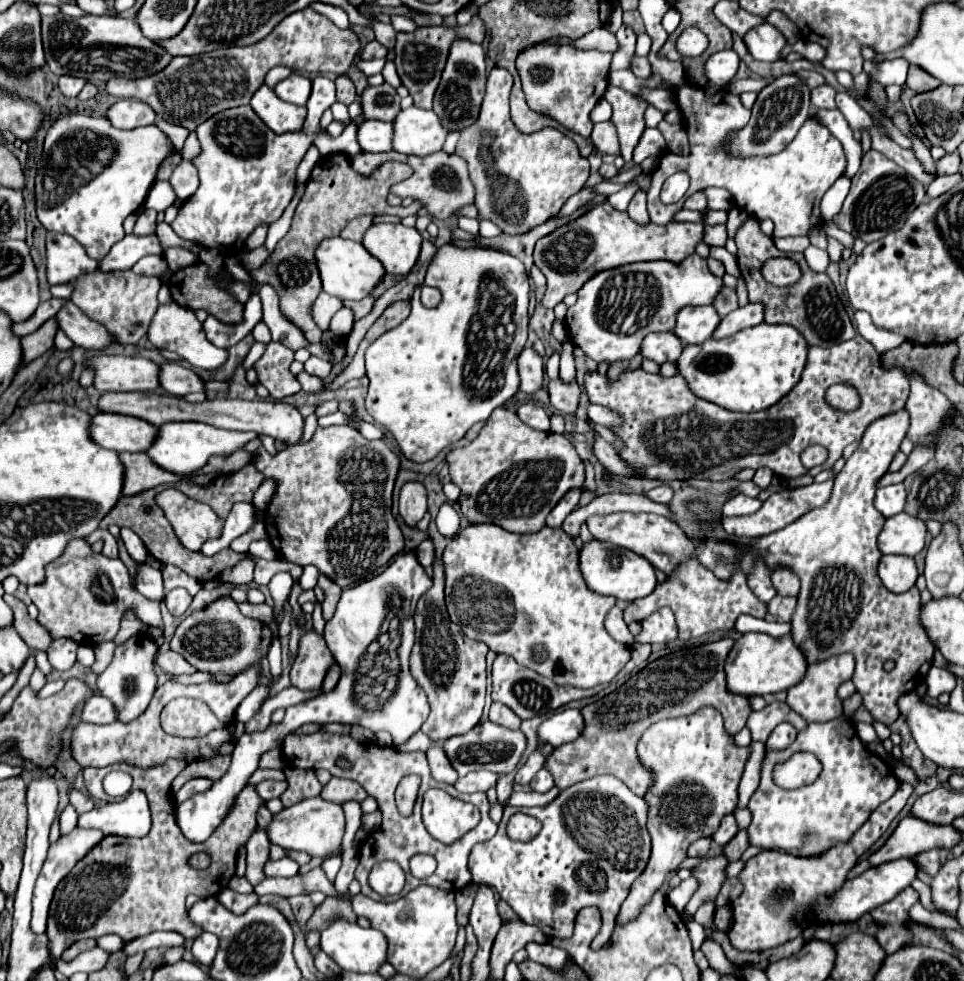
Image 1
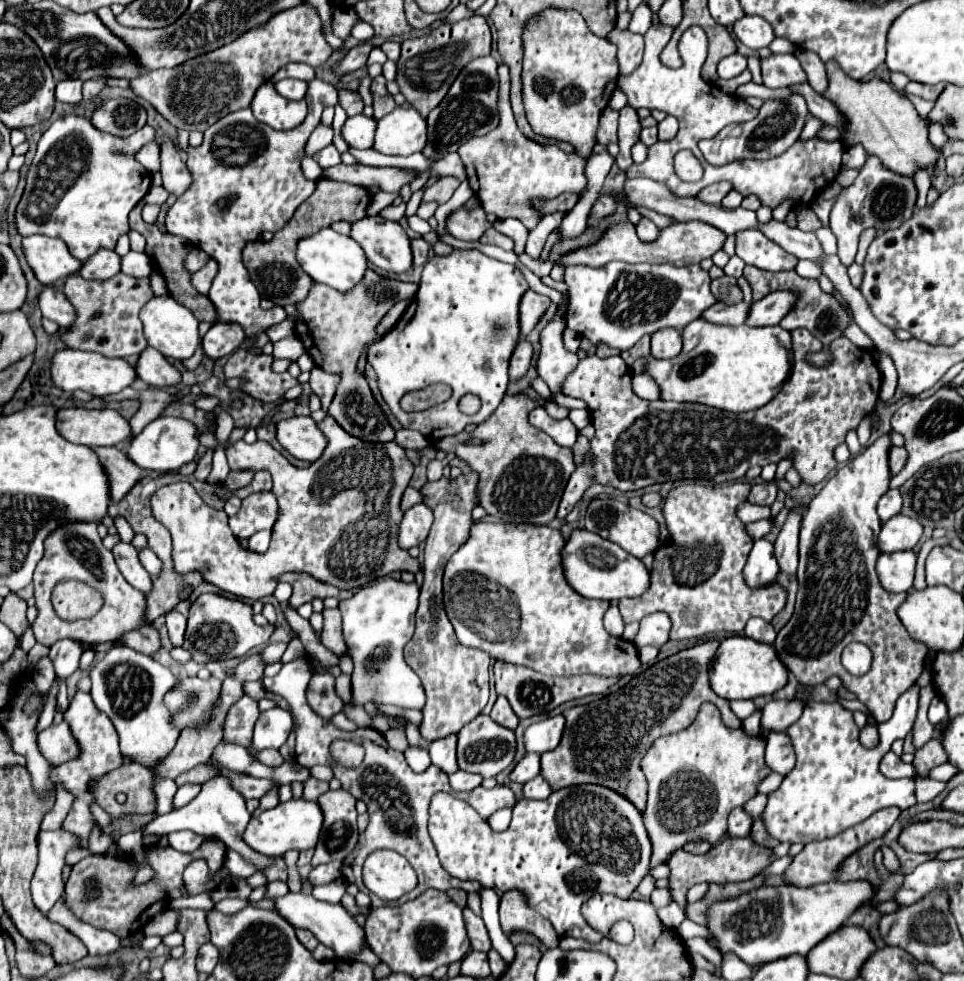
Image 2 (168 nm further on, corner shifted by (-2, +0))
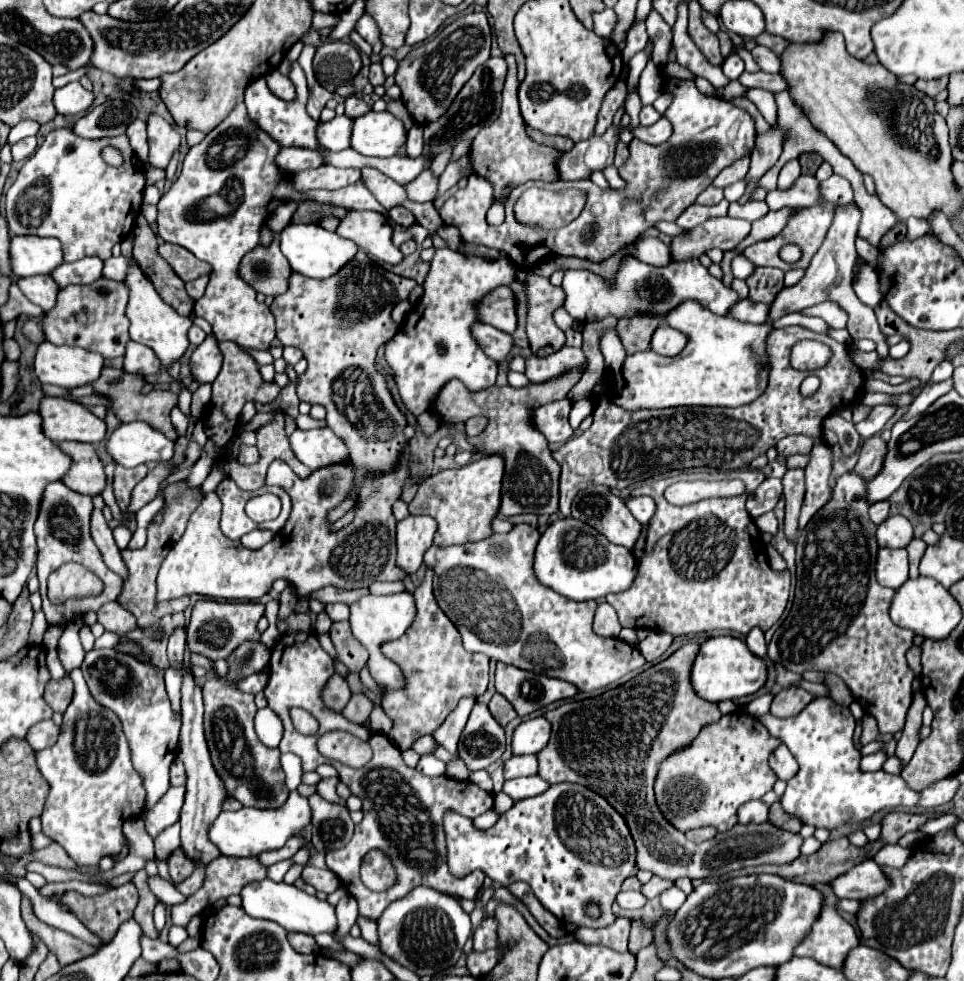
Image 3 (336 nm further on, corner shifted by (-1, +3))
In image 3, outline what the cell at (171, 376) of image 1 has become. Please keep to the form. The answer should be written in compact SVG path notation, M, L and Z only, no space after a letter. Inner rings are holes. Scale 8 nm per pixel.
M129 342L127 352L125 352L123 370L147 378L147 376L159 374L161 364L159 364L159 358L155 356L155 352L151 348L147 348L145 344L139 344L139 342Z

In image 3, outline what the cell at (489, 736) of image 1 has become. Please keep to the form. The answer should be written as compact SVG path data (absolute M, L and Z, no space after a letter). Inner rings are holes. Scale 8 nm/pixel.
M475 704L459 740L459 758L471 772L485 770L505 752L505 730L485 704Z

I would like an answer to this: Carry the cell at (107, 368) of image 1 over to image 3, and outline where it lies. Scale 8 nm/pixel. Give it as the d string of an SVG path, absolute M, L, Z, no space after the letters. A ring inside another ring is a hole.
M41 342L35 354L35 374L41 384L77 388L93 384L105 368L105 358L77 346Z

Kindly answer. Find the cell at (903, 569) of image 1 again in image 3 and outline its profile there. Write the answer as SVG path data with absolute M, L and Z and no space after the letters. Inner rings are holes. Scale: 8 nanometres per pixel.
M881 548L879 556L877 556L877 580L879 584L887 586L887 588L901 588L907 578L909 578L909 562L907 562L907 550L899 548Z

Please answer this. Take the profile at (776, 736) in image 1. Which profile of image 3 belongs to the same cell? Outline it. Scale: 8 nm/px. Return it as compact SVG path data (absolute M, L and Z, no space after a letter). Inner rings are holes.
M785 744L773 750L773 754L769 756L769 766L781 780L791 780L797 772L797 760L793 758L793 754Z

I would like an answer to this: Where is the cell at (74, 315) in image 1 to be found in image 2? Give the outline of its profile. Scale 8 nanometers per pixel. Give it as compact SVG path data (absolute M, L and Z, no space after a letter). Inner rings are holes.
M44 285L40 295L38 295L38 305L40 305L40 311L44 317L56 321L62 329L70 327L72 321L76 319L76 313L74 313L74 307L72 303L66 299L66 295L50 285Z

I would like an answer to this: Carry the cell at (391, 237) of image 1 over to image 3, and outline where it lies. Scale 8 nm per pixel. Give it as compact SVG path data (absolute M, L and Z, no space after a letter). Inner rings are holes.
M351 212L341 218L337 234L353 240L375 260L387 264L399 264L403 260L401 250L393 244L393 226L381 212Z

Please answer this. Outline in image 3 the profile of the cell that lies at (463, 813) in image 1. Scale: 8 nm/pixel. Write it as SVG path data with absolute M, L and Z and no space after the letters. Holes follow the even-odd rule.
M555 784L535 798L515 802L489 830L475 828L473 820L467 816L445 812L443 832L447 840L447 866L453 876L467 876L473 870L483 870L499 886L509 886L513 880L525 880L543 908L561 922L565 920L563 924L587 928L605 928L613 924L617 916L611 912L611 904L621 892L625 878L637 868L637 848L625 818L603 796L579 784ZM587 900L599 900L599 904L603 904L603 916L599 920L587 920L587 916L583 916L583 904Z

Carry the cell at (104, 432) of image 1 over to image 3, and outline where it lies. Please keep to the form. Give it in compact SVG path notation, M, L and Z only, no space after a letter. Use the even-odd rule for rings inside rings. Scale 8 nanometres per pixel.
M45 396L39 414L43 418L43 432L53 442L77 440L99 444L107 436L105 420L97 418L87 406L75 400Z

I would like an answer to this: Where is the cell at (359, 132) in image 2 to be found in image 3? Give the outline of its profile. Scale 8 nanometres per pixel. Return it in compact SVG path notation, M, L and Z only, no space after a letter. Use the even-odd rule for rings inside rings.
M335 116L327 124L319 124L319 142L325 148L331 148L333 152L351 148L351 132L353 132L353 120L349 116Z

